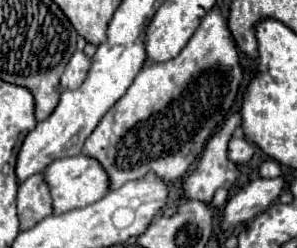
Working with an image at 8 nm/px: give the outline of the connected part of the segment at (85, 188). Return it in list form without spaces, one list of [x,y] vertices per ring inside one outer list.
[[[75,155],[75,157],[63,157],[53,161],[45,171],[43,171],[43,179],[49,187],[51,199],[53,199],[53,213],[67,213],[73,209],[81,209],[87,207],[95,201],[99,201],[105,193],[107,193],[107,173],[103,171],[103,167],[85,155]]]

